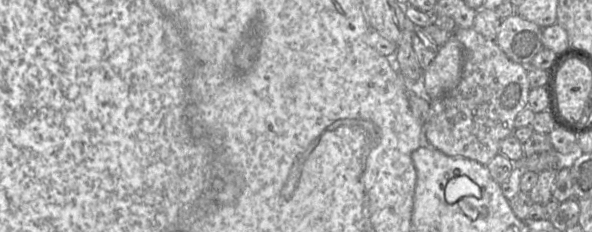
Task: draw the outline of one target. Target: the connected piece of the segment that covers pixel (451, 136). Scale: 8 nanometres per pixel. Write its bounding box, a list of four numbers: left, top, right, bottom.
[423,23,530,165]

